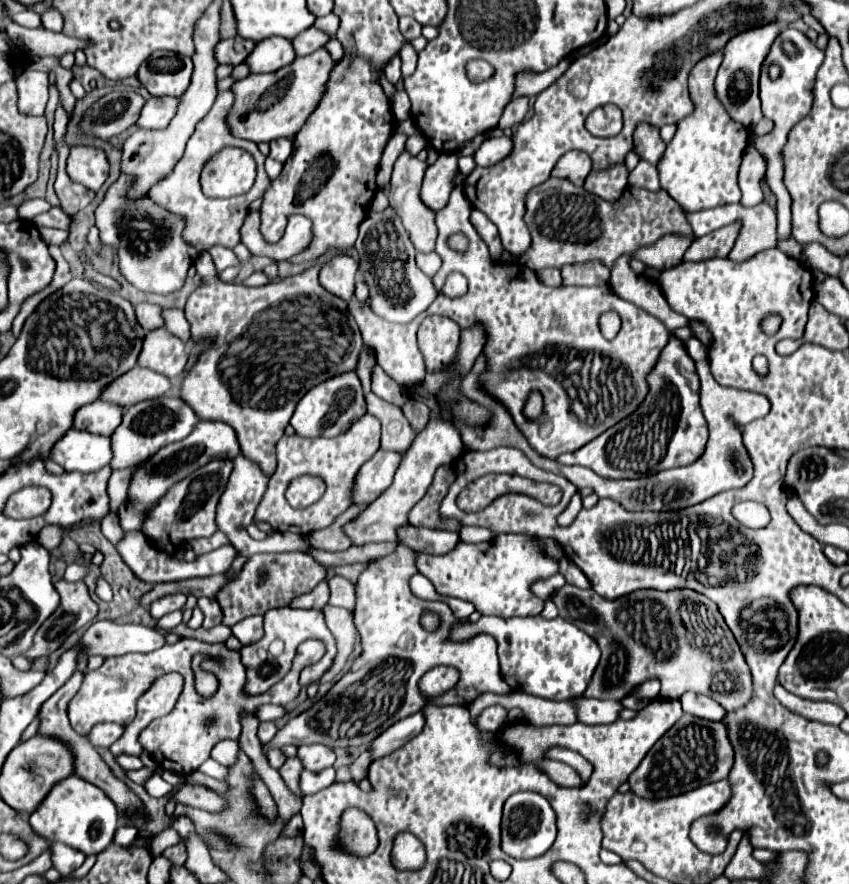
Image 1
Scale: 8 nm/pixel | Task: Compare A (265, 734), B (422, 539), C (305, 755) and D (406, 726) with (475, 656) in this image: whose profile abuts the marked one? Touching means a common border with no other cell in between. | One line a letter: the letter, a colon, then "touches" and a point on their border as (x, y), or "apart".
A: touches (271, 739)
B: touches (409, 547)
C: touches (318, 743)
D: touches (392, 725)

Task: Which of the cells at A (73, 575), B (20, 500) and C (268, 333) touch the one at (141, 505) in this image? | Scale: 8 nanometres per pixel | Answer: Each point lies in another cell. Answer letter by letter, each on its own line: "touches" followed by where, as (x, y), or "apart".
A: apart
B: apart
C: touches (228, 425)

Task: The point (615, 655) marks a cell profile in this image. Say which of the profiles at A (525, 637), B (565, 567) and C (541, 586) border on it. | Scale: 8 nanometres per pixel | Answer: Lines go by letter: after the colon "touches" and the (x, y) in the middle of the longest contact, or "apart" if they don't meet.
A: touches (594, 639)
B: touches (578, 587)
C: touches (557, 589)

